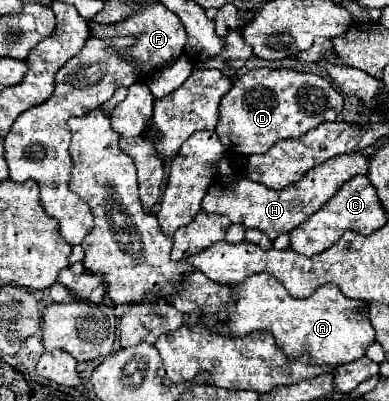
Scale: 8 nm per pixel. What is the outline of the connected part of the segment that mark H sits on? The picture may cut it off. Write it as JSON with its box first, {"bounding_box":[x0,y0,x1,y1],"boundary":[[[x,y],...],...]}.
{"bounding_box":[202,152,370,240],"boundary":[[[354,152],[354,154],[340,154],[324,164],[312,168],[300,182],[284,188],[284,190],[270,190],[258,182],[252,182],[240,174],[234,176],[220,176],[214,180],[214,184],[208,188],[206,198],[202,200],[202,210],[208,214],[224,214],[232,220],[232,224],[242,224],[246,228],[256,228],[264,232],[270,240],[278,238],[280,234],[286,234],[294,230],[298,224],[302,224],[308,216],[312,216],[324,202],[328,202],[344,182],[358,174],[368,172],[370,158]]]}

